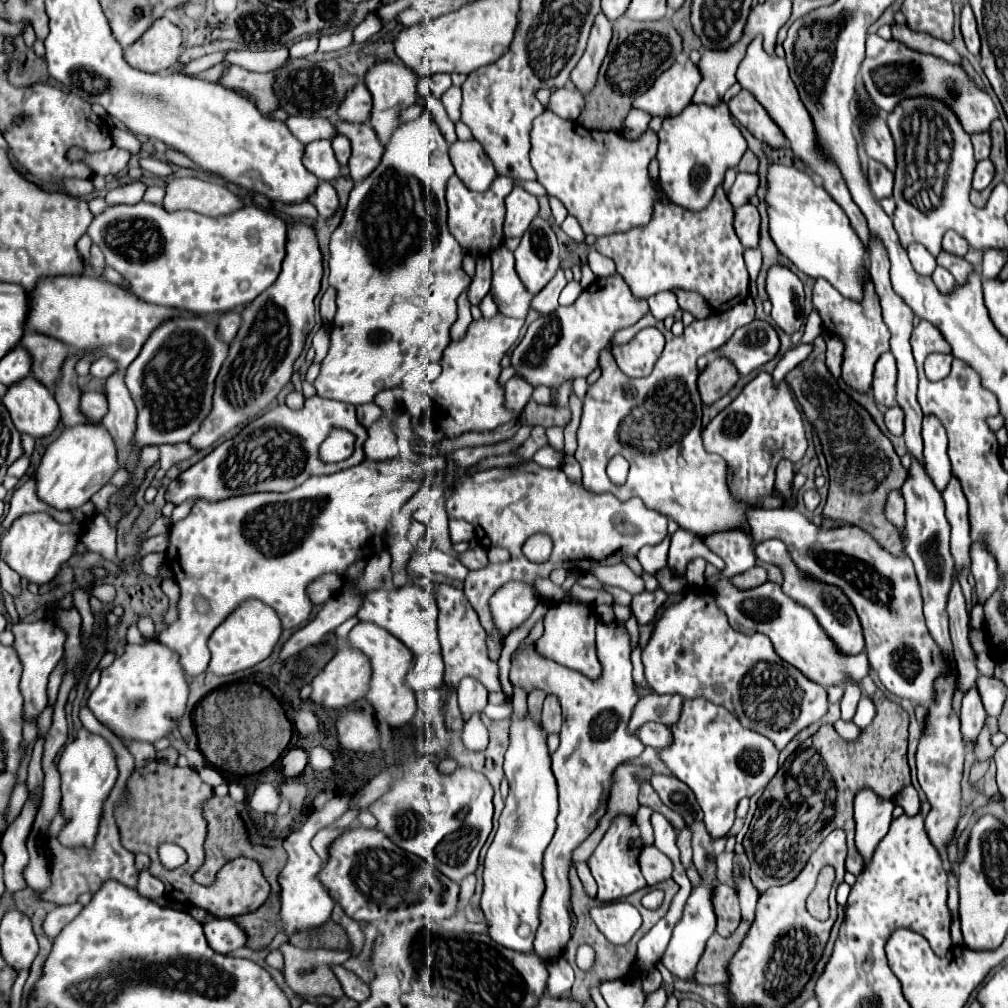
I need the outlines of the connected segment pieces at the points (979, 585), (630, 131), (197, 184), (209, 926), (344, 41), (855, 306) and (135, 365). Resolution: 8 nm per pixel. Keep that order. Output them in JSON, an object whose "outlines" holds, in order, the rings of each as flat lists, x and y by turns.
{"outlines":[[[972,543,970,555,972,555,972,575,976,579,976,597,978,597,978,603,982,605,998,589,1000,577,996,571,996,561,984,549,984,545]],[[630,111,626,121,624,121,624,129,622,129,622,135,626,139,638,139,646,129,648,129,648,123,650,123,652,117,648,117,646,113,642,111]],[[180,177,170,179,166,183,166,197,164,197,164,209,168,211,180,211,188,209,200,215,220,217,234,213,242,207,242,201,228,191,228,187,196,179,196,177]],[[214,919,210,923,204,923,204,935,210,939,210,947,224,955,238,947,244,947,244,931,234,925,232,919]],[[344,29,340,33,332,33,332,35,320,35,320,45,318,51,322,53,330,53,330,51,340,51,346,49,352,43,352,31]],[[870,275,864,279,864,301,846,299,828,281,816,279,812,303,818,309,820,317,826,319,824,329,830,335,836,335,844,343,844,353,842,353,842,379,844,379,844,383,858,393,868,393,870,385,872,385,874,363,878,361,878,357,882,353,886,353,890,349,888,327,882,321,880,303,878,303]],[[176,317,160,325,150,339,144,343,144,349,126,369,126,385,136,405,136,433,132,437,134,449,142,449,146,445,162,445,162,443,182,443,192,437,200,429,202,419,212,409,212,393,214,379,220,371,222,361,228,355,228,343,222,343,216,335,216,323,204,317]]]}

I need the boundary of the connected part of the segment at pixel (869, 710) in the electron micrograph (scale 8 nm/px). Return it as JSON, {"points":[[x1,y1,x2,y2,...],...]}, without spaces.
{"points":[[862,695,860,703,858,703,858,709,856,709,854,717,852,717,852,723,854,723,856,727,864,729,864,727,868,727,868,725,872,723,874,715,876,715,876,709,874,709,874,703,872,703,872,701,870,701,870,699,866,697,866,695]]}

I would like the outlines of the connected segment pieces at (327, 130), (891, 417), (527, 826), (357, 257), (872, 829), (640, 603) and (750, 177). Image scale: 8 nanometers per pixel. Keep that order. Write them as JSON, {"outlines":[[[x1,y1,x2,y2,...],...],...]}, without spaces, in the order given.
{"outlines":[[[290,117,286,121,288,129,306,145,318,139,334,139,334,127,328,119,320,117]],[[898,405,890,407,886,413,884,413,884,423,886,423,886,429,896,435,896,437,902,437,904,433,904,413,900,411]],[[530,715,520,721,512,719,504,773,510,783,510,793,500,817,500,827,484,859,482,911,490,925,488,935,496,943,512,951,530,953,534,933,540,923,538,909,544,893,542,855,556,831,558,815,558,793,550,769,546,733,540,723,534,723,530,719]],[[428,109,408,123,396,127,376,171,350,191,342,223,330,241,330,285,336,289,338,311,332,329,332,345,322,361,320,375,314,381,318,395,352,405,372,403,376,393,394,389,410,369,402,369,406,361,428,351,440,359,450,343,450,327,458,319,458,297,470,285,470,277,462,271,462,249,450,235,446,225,444,191,446,181,454,175,448,159,448,143]],[[864,787,854,797,854,821,856,821,856,847,866,863,888,833,892,821,894,803,878,797,870,787]],[[644,591,644,593,638,593,634,595,630,607,632,607,632,613,636,617,636,621,640,625,648,625,654,621,660,605,664,605,664,591,662,591,662,599,660,599,660,593,650,593,650,591]],[[738,173,734,185,728,191,728,201,732,203,732,207,740,207,748,203,748,197,752,197,756,193,760,185,760,179,756,173]]]}

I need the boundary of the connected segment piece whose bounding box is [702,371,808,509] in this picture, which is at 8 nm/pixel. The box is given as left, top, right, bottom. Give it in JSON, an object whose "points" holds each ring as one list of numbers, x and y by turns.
{"points":[[760,371,732,403,702,429,702,441,708,453,716,453,726,461,732,495,762,509,782,507,782,499,774,495,776,467,782,459,792,463,800,461,808,447,802,413,794,403,788,383,780,381,774,385,772,375,766,371]]}

